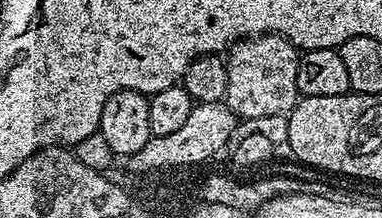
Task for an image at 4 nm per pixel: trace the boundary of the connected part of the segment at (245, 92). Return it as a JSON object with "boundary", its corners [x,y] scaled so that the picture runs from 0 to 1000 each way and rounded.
{"boundary":[[[673,161],[613,197],[589,252],[597,500],[628,550],[759,518],[788,450],[777,408],[783,261],[785,239],[736,161]]]}

